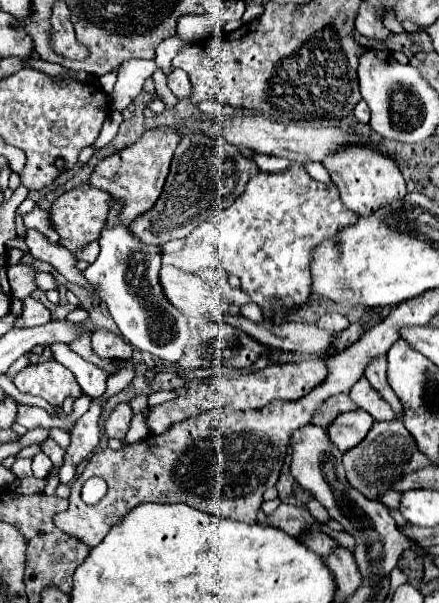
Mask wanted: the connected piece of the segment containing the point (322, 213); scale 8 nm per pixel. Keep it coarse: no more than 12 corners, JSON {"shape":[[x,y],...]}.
{"shape":[[304,164],[258,172],[162,264],[306,304],[310,252],[354,224]]}

